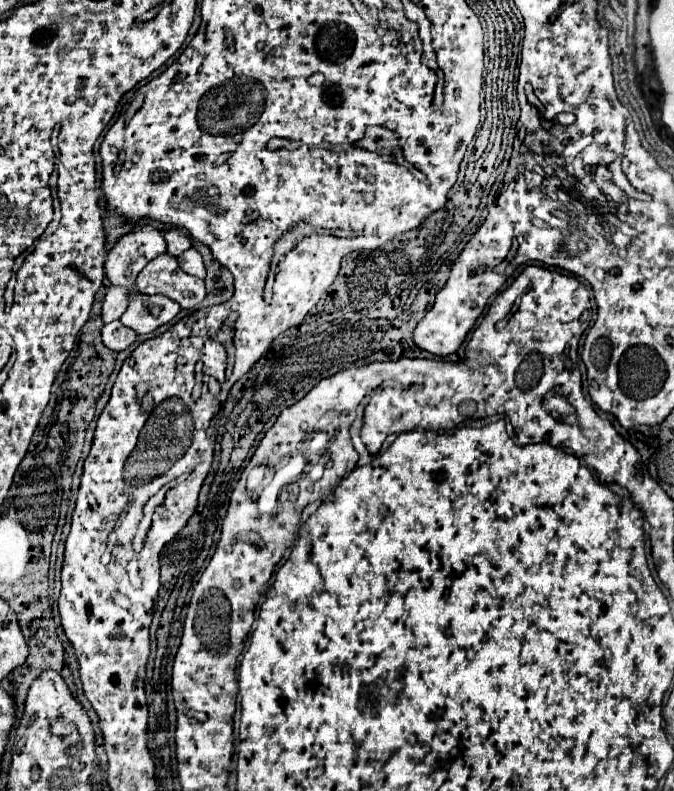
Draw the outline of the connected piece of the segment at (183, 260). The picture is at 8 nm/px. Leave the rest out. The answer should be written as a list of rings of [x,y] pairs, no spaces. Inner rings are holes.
[[[196,248],[186,250],[182,256],[177,257],[177,261],[180,268],[186,274],[194,274],[198,278],[204,278],[206,276],[206,268],[202,264],[202,256],[200,256],[200,252]]]

